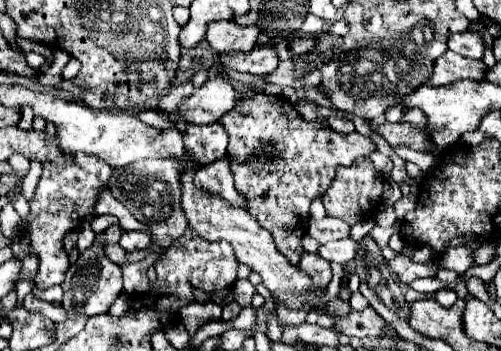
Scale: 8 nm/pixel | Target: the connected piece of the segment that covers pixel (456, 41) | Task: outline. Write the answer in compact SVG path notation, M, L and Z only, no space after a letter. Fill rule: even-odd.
M472 30L456 32L448 40L448 50L458 52L458 54L462 54L466 58L480 60L482 54L484 54L484 42L482 42L482 38L480 38L478 32L472 32Z

